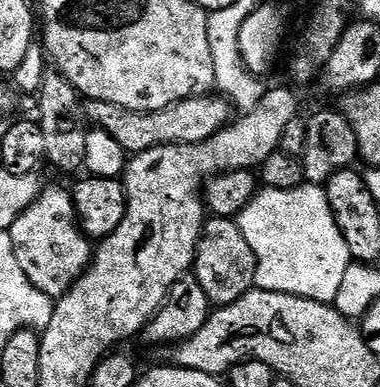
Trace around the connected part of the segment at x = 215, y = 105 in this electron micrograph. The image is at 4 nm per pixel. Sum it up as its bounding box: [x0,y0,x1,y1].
[85,93,233,153]

